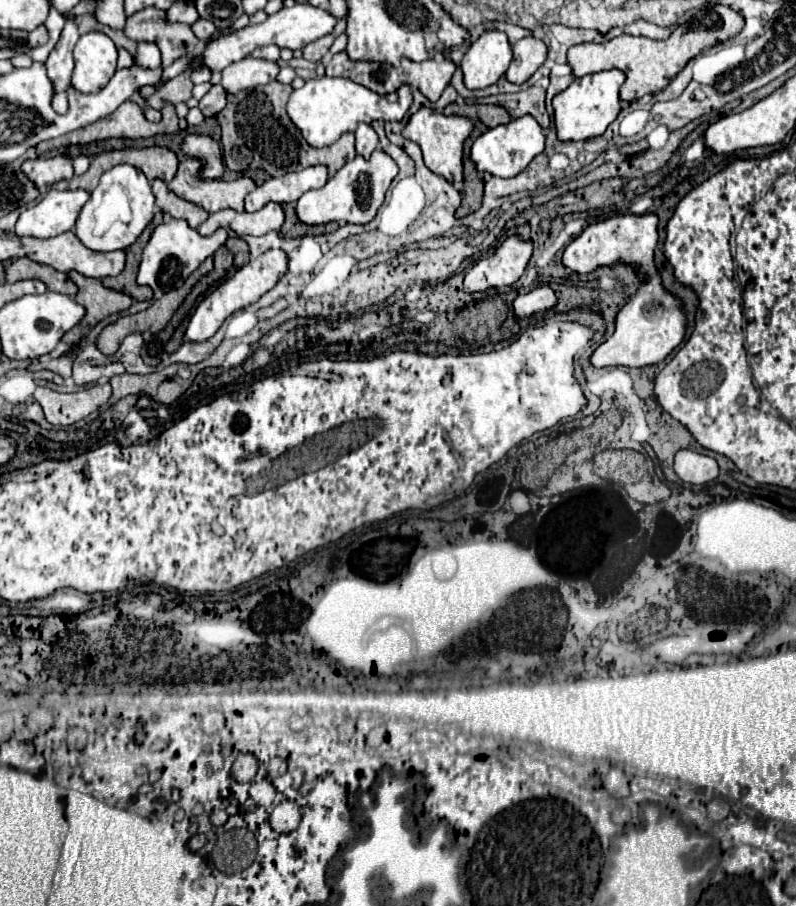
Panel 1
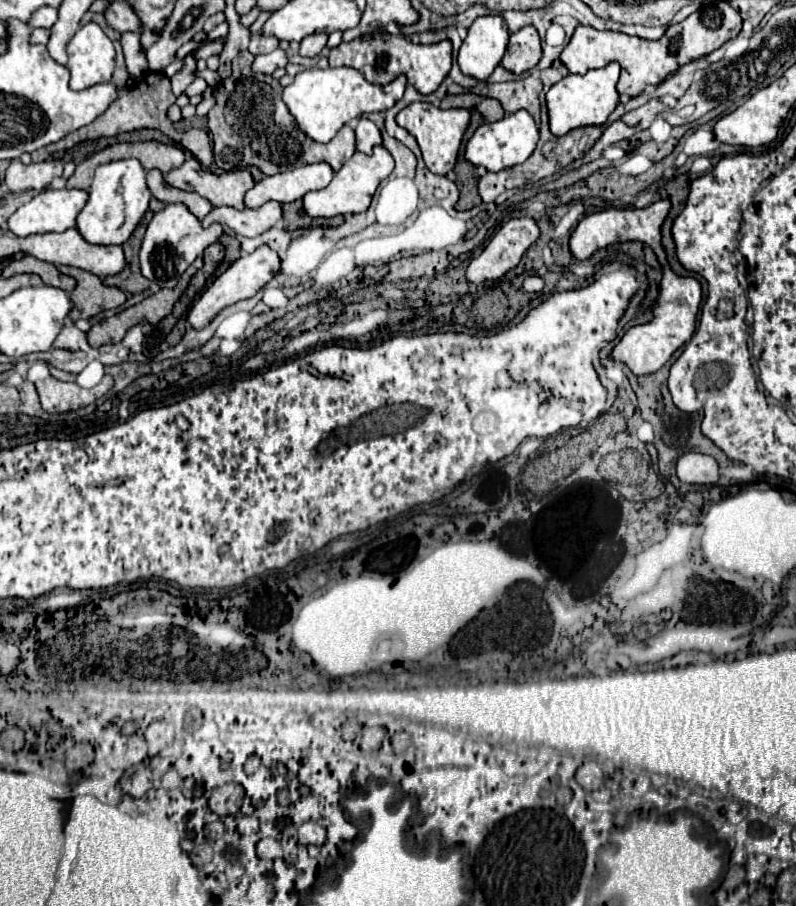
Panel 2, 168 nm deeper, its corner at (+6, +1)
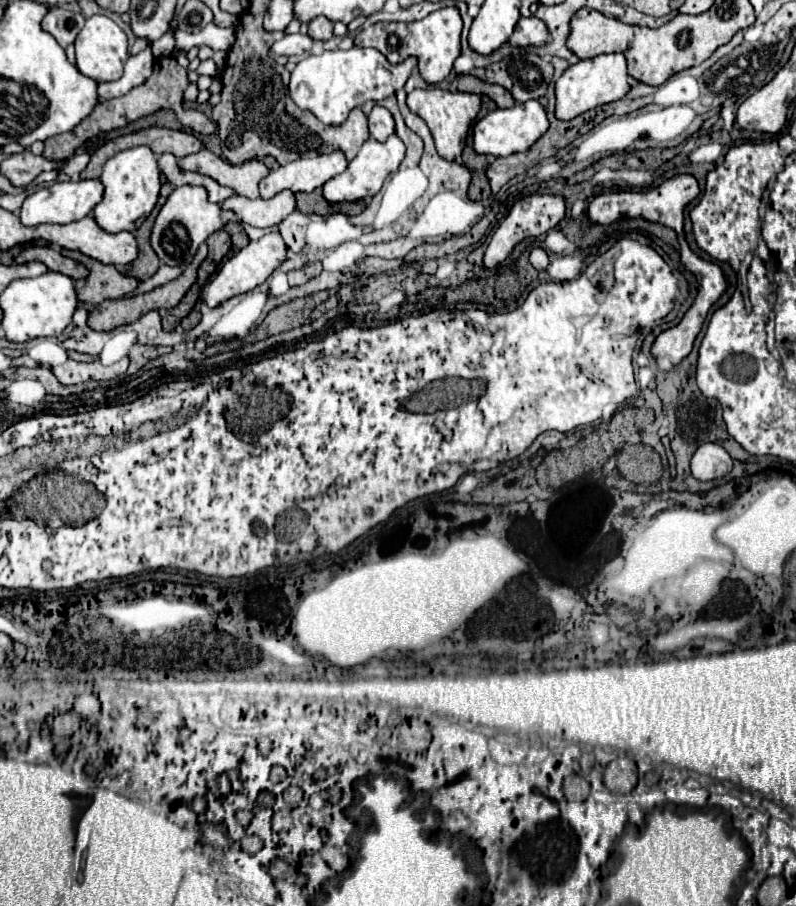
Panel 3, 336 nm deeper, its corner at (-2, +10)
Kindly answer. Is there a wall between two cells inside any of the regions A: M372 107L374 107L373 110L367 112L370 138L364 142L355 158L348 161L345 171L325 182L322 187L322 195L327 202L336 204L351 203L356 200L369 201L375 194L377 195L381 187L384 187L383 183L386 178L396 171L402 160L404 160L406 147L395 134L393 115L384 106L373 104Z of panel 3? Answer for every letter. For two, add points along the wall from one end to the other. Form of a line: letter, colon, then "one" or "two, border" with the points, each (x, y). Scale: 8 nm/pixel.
A: two, border (394, 133), (385, 141), (378, 141), (373, 137), (370, 138)

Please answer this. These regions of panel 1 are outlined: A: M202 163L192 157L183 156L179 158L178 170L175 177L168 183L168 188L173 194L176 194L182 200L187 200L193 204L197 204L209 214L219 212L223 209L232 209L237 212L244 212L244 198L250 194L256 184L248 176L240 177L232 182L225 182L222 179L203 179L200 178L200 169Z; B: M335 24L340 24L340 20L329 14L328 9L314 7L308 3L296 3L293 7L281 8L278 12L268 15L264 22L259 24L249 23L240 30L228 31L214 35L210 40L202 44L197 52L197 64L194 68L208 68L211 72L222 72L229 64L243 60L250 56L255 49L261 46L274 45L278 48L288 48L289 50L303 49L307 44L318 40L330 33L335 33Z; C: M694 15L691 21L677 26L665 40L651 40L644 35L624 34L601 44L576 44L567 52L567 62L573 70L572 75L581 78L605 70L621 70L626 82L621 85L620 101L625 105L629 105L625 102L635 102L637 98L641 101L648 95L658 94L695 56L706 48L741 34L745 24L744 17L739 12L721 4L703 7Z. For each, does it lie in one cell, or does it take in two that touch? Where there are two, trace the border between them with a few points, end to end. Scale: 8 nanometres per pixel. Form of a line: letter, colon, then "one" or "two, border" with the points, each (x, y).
A: one
B: one
C: one

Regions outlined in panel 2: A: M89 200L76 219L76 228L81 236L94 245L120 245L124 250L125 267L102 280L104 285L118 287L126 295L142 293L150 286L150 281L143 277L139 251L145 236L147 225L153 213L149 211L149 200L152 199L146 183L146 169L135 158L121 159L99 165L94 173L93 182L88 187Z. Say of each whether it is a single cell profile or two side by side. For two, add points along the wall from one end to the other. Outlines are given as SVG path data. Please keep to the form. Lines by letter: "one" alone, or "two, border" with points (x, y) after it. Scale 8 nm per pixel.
A: two, border (144, 214), (133, 230), (122, 245)

